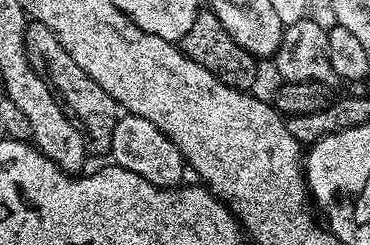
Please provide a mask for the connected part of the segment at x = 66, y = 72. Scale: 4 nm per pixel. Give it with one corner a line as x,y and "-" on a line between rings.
35,22
28,24
25,33
25,53
35,73
45,79
52,88
65,114
87,137
88,146
92,150
94,147
95,150
102,151
102,153
108,152
111,135
119,118
119,108
107,93
107,89
103,89
103,85
95,85
95,81
91,81
91,77
87,77
87,73
83,73
83,69
75,65
71,53
63,49
59,37
55,37
55,33
47,29
47,25

